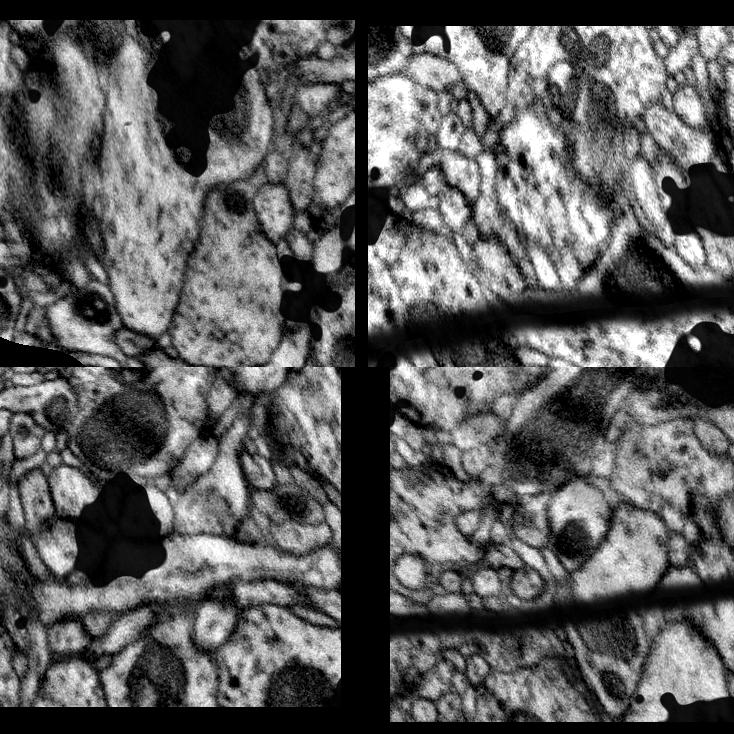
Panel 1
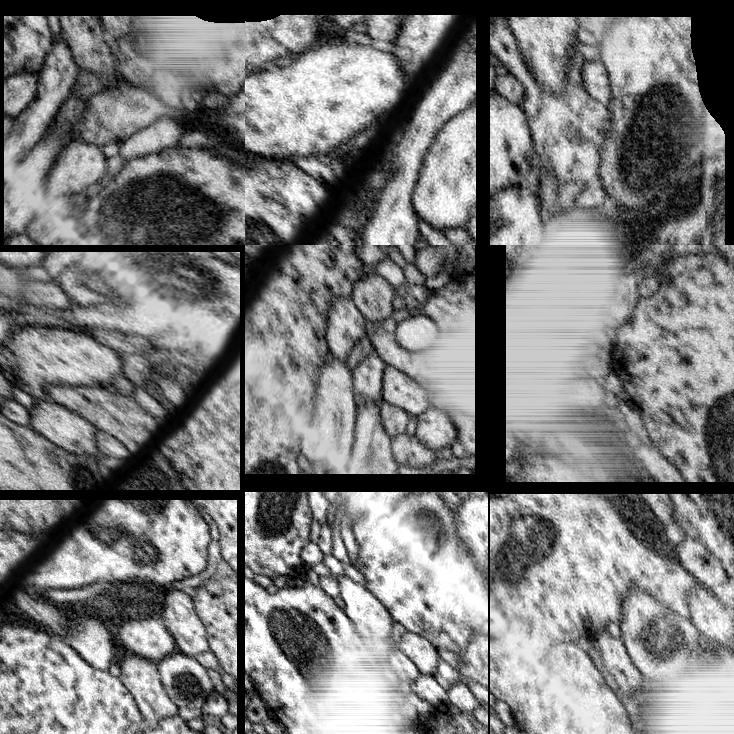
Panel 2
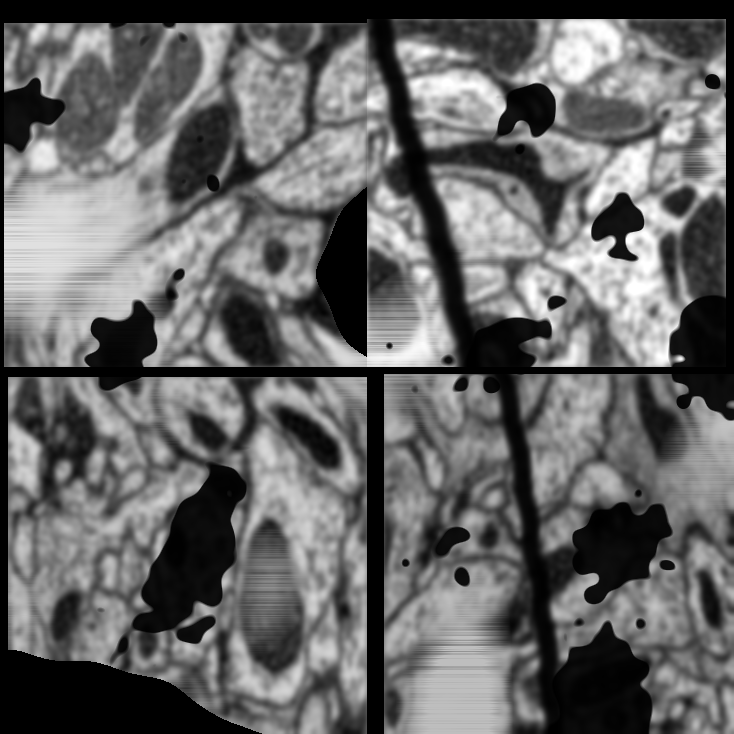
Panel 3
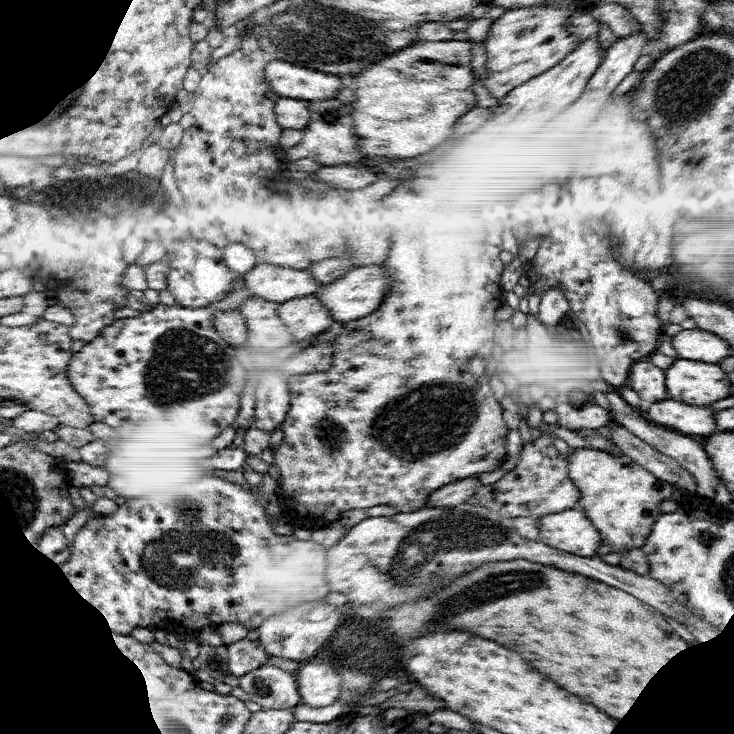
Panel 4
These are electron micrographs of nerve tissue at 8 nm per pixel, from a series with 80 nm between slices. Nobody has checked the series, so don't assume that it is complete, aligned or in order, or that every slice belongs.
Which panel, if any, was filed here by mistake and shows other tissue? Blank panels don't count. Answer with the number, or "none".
3

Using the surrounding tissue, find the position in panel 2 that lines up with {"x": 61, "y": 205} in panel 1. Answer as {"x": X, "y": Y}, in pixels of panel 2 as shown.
{"x": 18, "y": 619}

